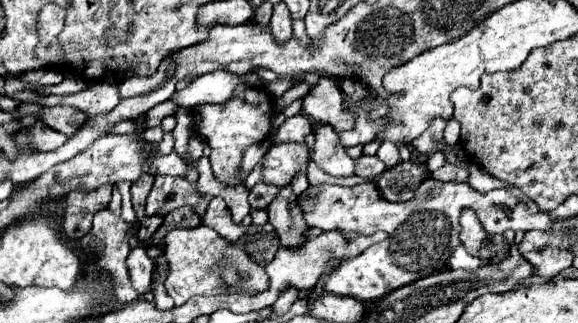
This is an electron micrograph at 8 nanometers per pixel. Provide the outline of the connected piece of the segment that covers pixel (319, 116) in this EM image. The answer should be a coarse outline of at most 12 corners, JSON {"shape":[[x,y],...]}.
{"shape":[[320,76],[300,100],[312,120],[352,130],[334,78]]}

